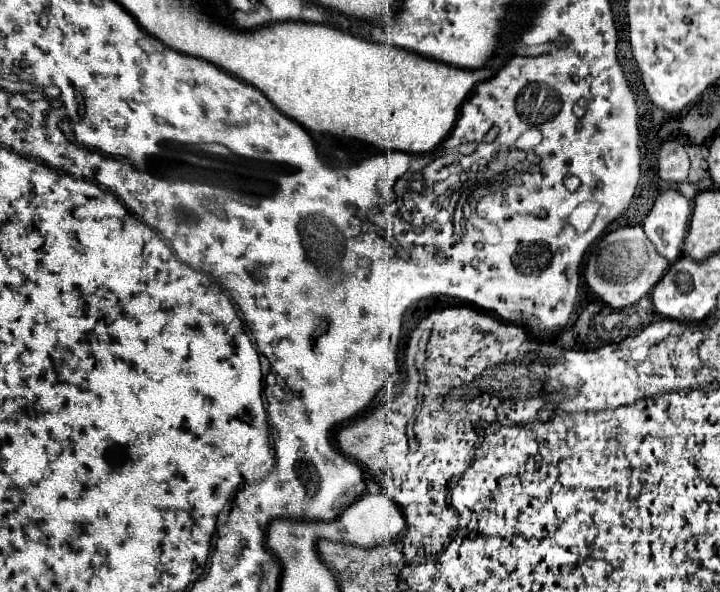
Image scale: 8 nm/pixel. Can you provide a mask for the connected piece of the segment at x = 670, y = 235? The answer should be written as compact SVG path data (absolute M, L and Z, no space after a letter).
M669 188L657 196L649 216L643 222L647 238L669 262L675 262L681 256L691 212L691 200L687 200L681 192Z

